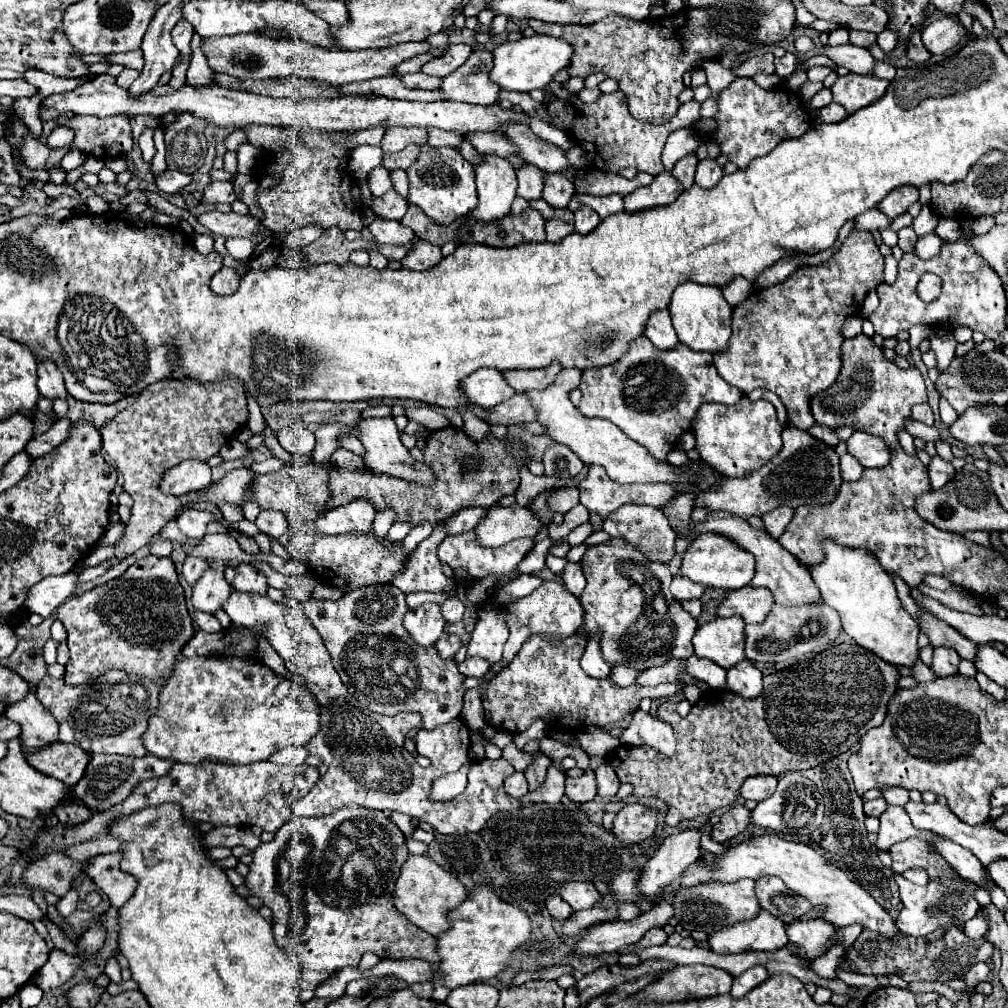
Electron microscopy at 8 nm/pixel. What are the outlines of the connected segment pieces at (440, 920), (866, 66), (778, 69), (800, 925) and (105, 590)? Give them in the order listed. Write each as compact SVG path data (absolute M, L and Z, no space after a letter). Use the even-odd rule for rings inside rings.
M409 855L405 865L401 867L401 875L395 887L395 907L399 907L399 911L409 919L409 923L427 931L429 935L439 937L441 933L445 933L451 927L447 921L447 913L459 907L465 899L467 891L459 883L459 879L439 867L431 857Z
M837 45L837 47L823 47L823 53L833 59L837 65L847 67L851 73L871 75L875 67L875 59L869 49L855 47L855 45Z
M787 53L781 58L775 58L775 72L781 78L787 78L794 73L798 67L797 57L792 53Z
M825 919L795 921L787 927L789 943L793 943L799 955L805 955L809 961L815 961L829 949L829 941L835 935L835 927Z
M155 555L139 559L117 579L65 601L57 609L57 619L67 629L71 657L65 681L69 685L95 681L111 669L125 669L153 681L167 679L179 651L195 633L171 557Z

